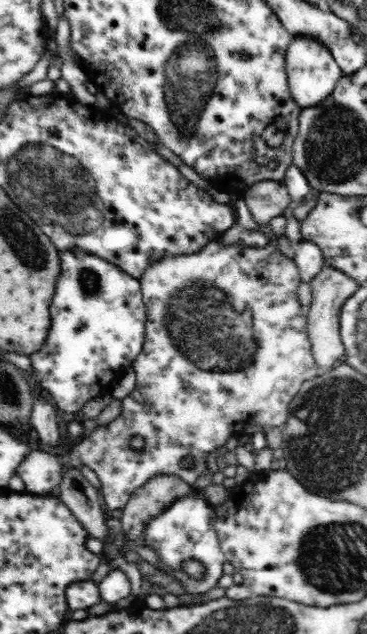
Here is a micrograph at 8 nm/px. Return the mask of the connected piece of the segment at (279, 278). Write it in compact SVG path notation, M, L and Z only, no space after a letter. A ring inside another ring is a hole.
M221 239L207 242L201 250L197 250L193 254L165 256L159 262L153 262L141 274L139 280L141 294L145 309L147 309L145 342L143 342L141 354L130 365L136 373L136 385L133 391L122 400L121 416L109 423L100 424L96 422L91 425L84 441L67 450L63 455L43 448L31 450L16 471L16 474L24 481L25 492L34 493L35 495L49 495L53 488L57 488L62 483L61 472L65 468L78 468L79 470L82 466L87 466L97 474L101 481L101 499L104 509L108 513L109 511L122 509L129 502L135 489L139 489L145 482L159 476L159 474L171 474L190 484L194 483L205 472L205 456L209 452L213 452L215 448L225 446L225 442L228 442L227 438L231 438L231 436L243 436L243 434L253 436L257 432L263 433L265 428L282 428L285 426L285 421L289 418L290 403L297 396L301 384L321 376L326 371L325 368L317 366L313 358L307 328L306 308L302 306L298 299L298 286L302 283L302 280L297 265L293 259L287 258L279 249L272 247L272 245L266 245L265 247L248 247L245 244L243 246L237 244L223 246L221 245ZM133 436L139 436L145 440L145 448L141 452L137 452L130 447ZM185 456L194 456L193 461L195 461L195 464L193 464L193 468L181 468L181 460Z

